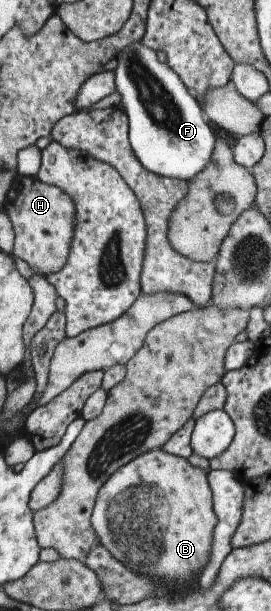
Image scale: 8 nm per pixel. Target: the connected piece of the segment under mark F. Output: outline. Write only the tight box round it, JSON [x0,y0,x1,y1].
[115,41,215,182]

